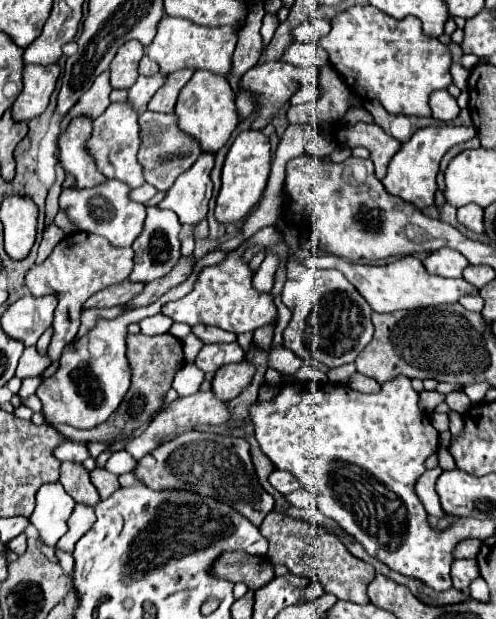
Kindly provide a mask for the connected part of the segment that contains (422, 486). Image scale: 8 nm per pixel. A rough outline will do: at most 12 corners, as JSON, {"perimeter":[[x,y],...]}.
{"perimeter":[[427,469],[415,483],[415,493],[429,515],[443,517],[435,481],[443,471]]}

